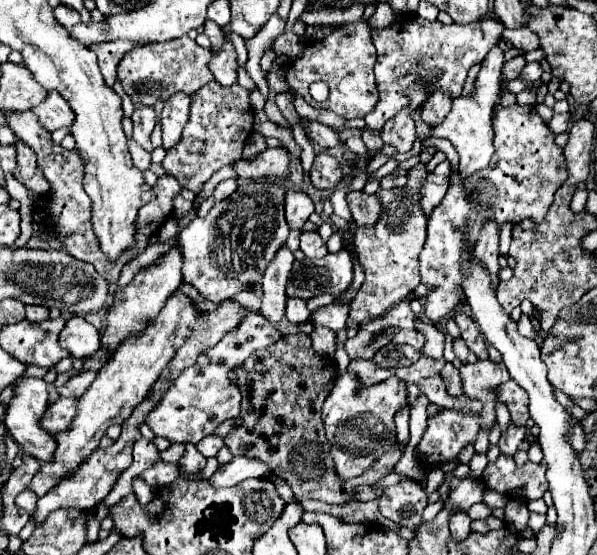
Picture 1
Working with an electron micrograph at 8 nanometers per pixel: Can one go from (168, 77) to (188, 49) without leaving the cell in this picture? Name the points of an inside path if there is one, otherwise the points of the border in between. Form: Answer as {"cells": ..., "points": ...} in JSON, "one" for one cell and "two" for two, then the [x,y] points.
{"cells":"one","points":[[178,78]]}

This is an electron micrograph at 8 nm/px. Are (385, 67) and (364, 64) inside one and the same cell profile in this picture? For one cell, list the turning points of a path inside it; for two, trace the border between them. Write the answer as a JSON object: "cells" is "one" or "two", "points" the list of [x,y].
{"cells":"two","points":[[364,119],[368,114],[372,113],[372,110],[375,110],[379,102],[379,90],[374,74],[377,50],[372,40],[372,30]]}

